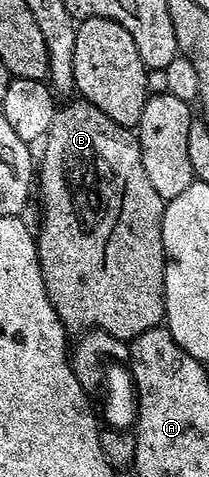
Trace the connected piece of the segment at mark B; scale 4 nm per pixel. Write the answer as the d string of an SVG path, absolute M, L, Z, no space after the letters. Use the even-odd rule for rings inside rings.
M79 97L73 98L71 101L73 103L68 103L65 105L57 106L56 108L56 116L54 117L54 121L50 125L50 129L48 130L48 134L44 136L42 140L42 146L44 146L44 152L39 152L38 155L38 195L40 191L40 231L35 232L36 236L36 252L38 253L38 261L40 262L40 268L42 269L42 281L46 285L46 293L50 297L50 301L52 302L52 308L56 310L58 313L58 317L60 318L60 324L65 329L65 332L73 333L72 331L76 331L75 333L83 333L89 329L95 328L97 331L105 331L106 333L110 333L114 337L118 337L119 339L123 339L125 341L131 341L136 339L142 333L146 333L150 329L154 329L155 327L161 326L165 322L164 317L164 274L166 273L166 261L167 257L164 256L164 242L162 241L162 217L164 216L164 204L165 199L162 197L158 197L158 192L154 190L154 185L150 185L150 177L146 177L146 168L142 166L142 153L140 152L140 141L137 135L137 132L133 130L131 127L123 127L122 125L118 125L114 121L110 121L110 117L106 117L106 113L102 113L102 109L98 109L98 105L90 105L90 101L86 101L85 99L81 99Z

